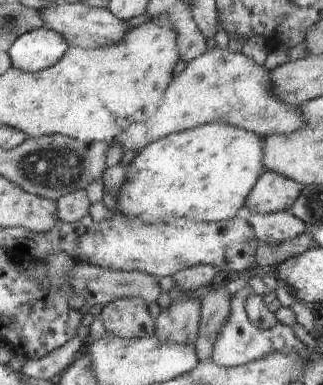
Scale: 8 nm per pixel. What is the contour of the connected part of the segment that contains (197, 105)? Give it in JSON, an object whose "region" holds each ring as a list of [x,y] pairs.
{"region":[[[212,42],[209,43],[202,56],[186,63],[186,67],[175,76],[163,93],[162,102],[158,104],[158,110],[154,112],[154,116],[150,116],[148,120],[140,124],[130,125],[120,133],[120,136],[116,136],[111,141],[112,144],[118,144],[122,154],[133,150],[140,152],[147,144],[155,140],[203,124],[228,124],[228,126],[235,126],[261,137],[271,134],[290,134],[302,126],[302,116],[296,105],[284,104],[274,94],[270,94],[270,71],[264,65],[258,66],[254,60],[244,57],[241,52],[228,52],[227,48],[220,50]]]}

